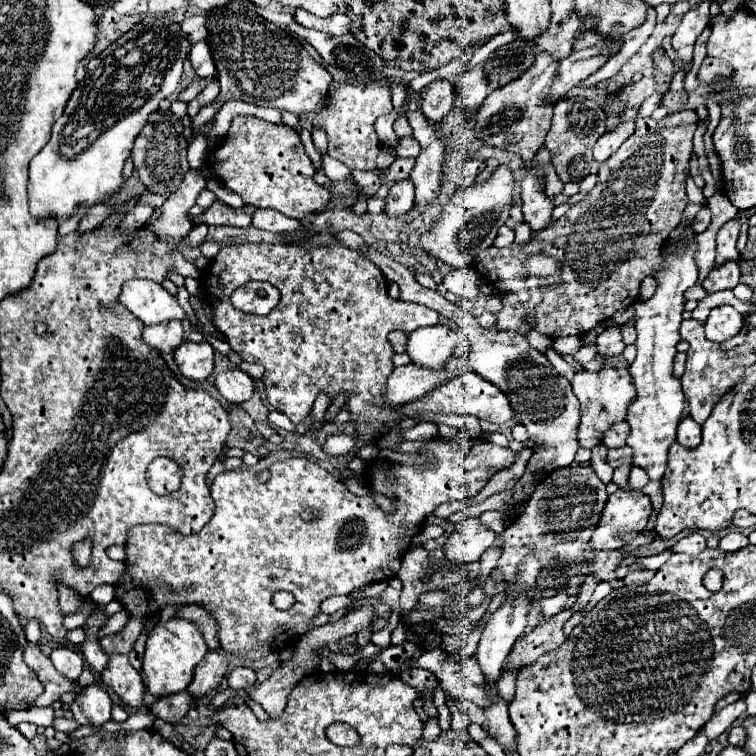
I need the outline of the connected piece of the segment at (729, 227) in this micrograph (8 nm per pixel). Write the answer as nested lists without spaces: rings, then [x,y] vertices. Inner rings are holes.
[[[736,215],[734,219],[730,219],[728,223],[724,223],[718,231],[716,237],[716,245],[718,245],[718,255],[716,255],[716,265],[722,265],[722,261],[728,259],[738,259],[738,249],[736,249],[736,239],[738,239],[738,231],[740,231],[740,217]]]

